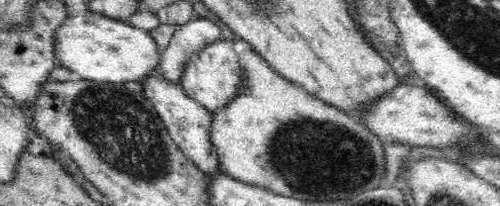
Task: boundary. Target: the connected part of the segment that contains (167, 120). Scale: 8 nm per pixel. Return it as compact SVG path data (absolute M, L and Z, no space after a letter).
M158 66L141 83L143 94L152 102L159 118L164 122L165 128L171 135L172 141L181 148L183 154L189 160L192 160L198 166L198 169L206 175L224 175L220 158L216 153L216 149L214 149L214 143L209 138L211 136L211 129L213 128L212 114L204 106L195 102L194 99L189 98L180 84L164 80L159 73Z

